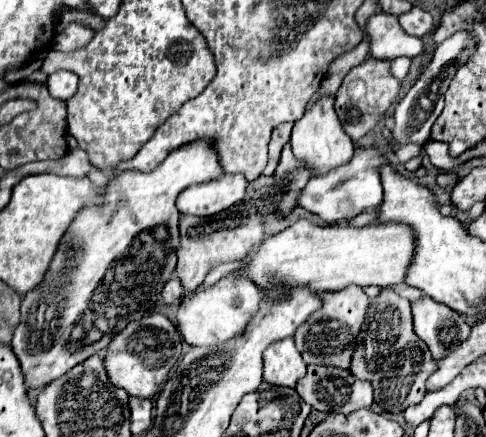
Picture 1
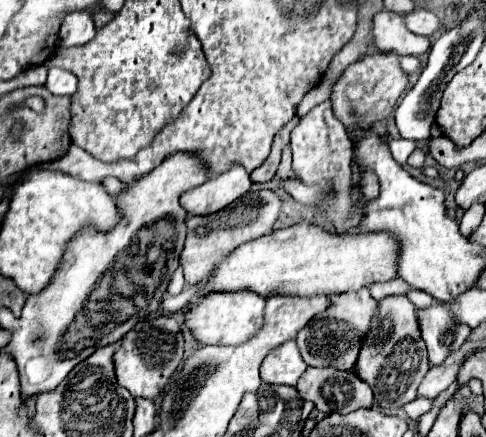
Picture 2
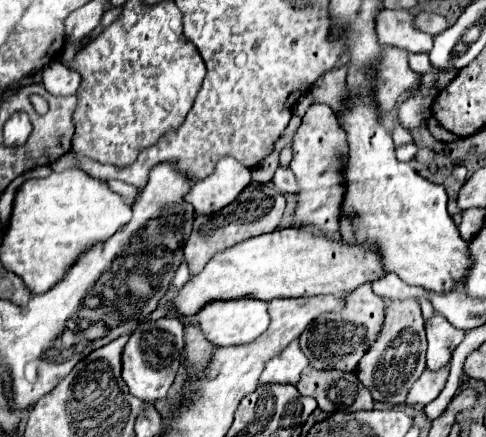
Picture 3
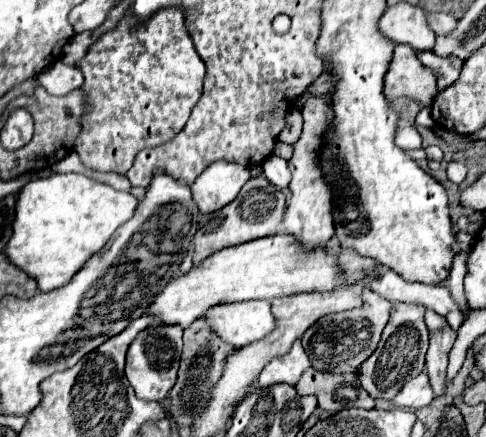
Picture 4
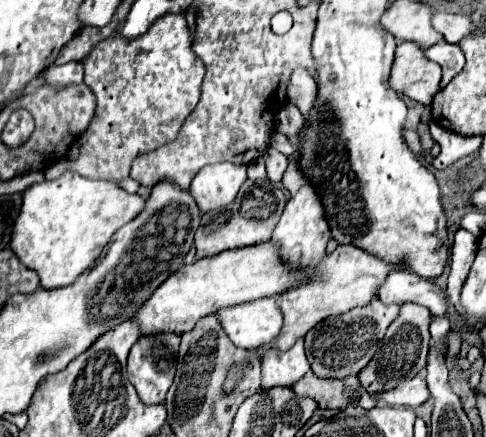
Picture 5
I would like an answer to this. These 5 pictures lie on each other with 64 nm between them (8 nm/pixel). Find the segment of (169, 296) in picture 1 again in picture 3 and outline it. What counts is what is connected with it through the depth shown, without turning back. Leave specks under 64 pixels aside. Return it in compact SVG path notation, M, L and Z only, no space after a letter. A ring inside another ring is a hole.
M182 262L174 274L174 280L172 280L172 288L182 288L186 282L190 280L190 274L188 274L188 266L186 262Z

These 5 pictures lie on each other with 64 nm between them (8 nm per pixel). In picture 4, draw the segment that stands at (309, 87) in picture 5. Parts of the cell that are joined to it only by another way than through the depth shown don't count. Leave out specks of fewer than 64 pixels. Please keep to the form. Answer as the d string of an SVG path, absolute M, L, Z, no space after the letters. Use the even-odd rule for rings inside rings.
M306 94L306 106L302 110L304 116L304 128L294 144L294 156L288 160L290 172L292 172L292 200L284 214L284 230L298 238L306 248L324 246L334 236L334 220L332 220L332 188L324 184L324 172L320 172L320 164L316 164L316 152L320 152L324 144L324 128L328 128L328 104L312 94Z

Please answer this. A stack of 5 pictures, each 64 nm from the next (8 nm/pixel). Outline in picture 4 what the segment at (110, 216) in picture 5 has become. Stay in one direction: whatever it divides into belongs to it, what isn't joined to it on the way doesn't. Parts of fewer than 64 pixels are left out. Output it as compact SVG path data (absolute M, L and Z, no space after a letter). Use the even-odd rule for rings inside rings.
M68 172L30 180L18 192L14 232L4 256L36 280L40 292L50 292L66 284L92 254L100 252L116 228L132 218L136 206L138 200L132 194L114 190L86 174Z

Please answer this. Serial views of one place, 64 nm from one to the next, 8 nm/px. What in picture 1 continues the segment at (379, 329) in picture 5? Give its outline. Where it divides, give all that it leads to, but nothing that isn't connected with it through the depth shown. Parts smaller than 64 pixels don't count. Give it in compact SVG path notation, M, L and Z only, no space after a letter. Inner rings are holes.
M348 286L336 292L322 292L322 294L318 292L316 296L322 300L322 306L320 310L312 312L312 316L308 316L308 320L296 330L294 334L296 348L300 350L306 364L348 368L350 356L354 352L354 338L362 328L362 322L370 306L370 298L364 296L360 286Z

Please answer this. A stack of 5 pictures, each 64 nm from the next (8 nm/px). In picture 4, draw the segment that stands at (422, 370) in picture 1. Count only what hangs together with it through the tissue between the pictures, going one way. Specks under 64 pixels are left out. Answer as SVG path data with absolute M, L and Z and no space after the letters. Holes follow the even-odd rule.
M396 304L384 328L378 348L358 368L358 380L362 388L366 388L372 398L392 400L396 392L400 392L402 384L406 384L408 380L412 380L424 370L426 350L428 350L428 328L424 324L424 306L422 304Z

